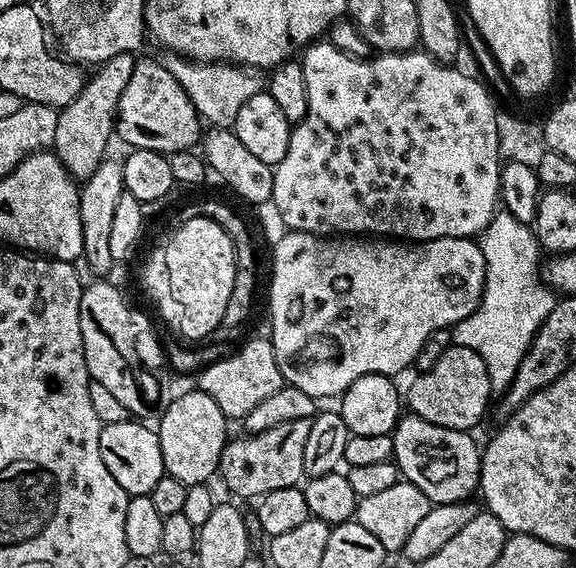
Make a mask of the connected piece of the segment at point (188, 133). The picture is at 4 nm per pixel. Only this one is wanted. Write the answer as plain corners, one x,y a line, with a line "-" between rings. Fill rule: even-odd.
136,61
133,76
121,92
119,107
115,109
113,130
137,150
156,150
158,154
172,155
177,150
190,150
201,142
201,119
193,108
185,88
163,65

